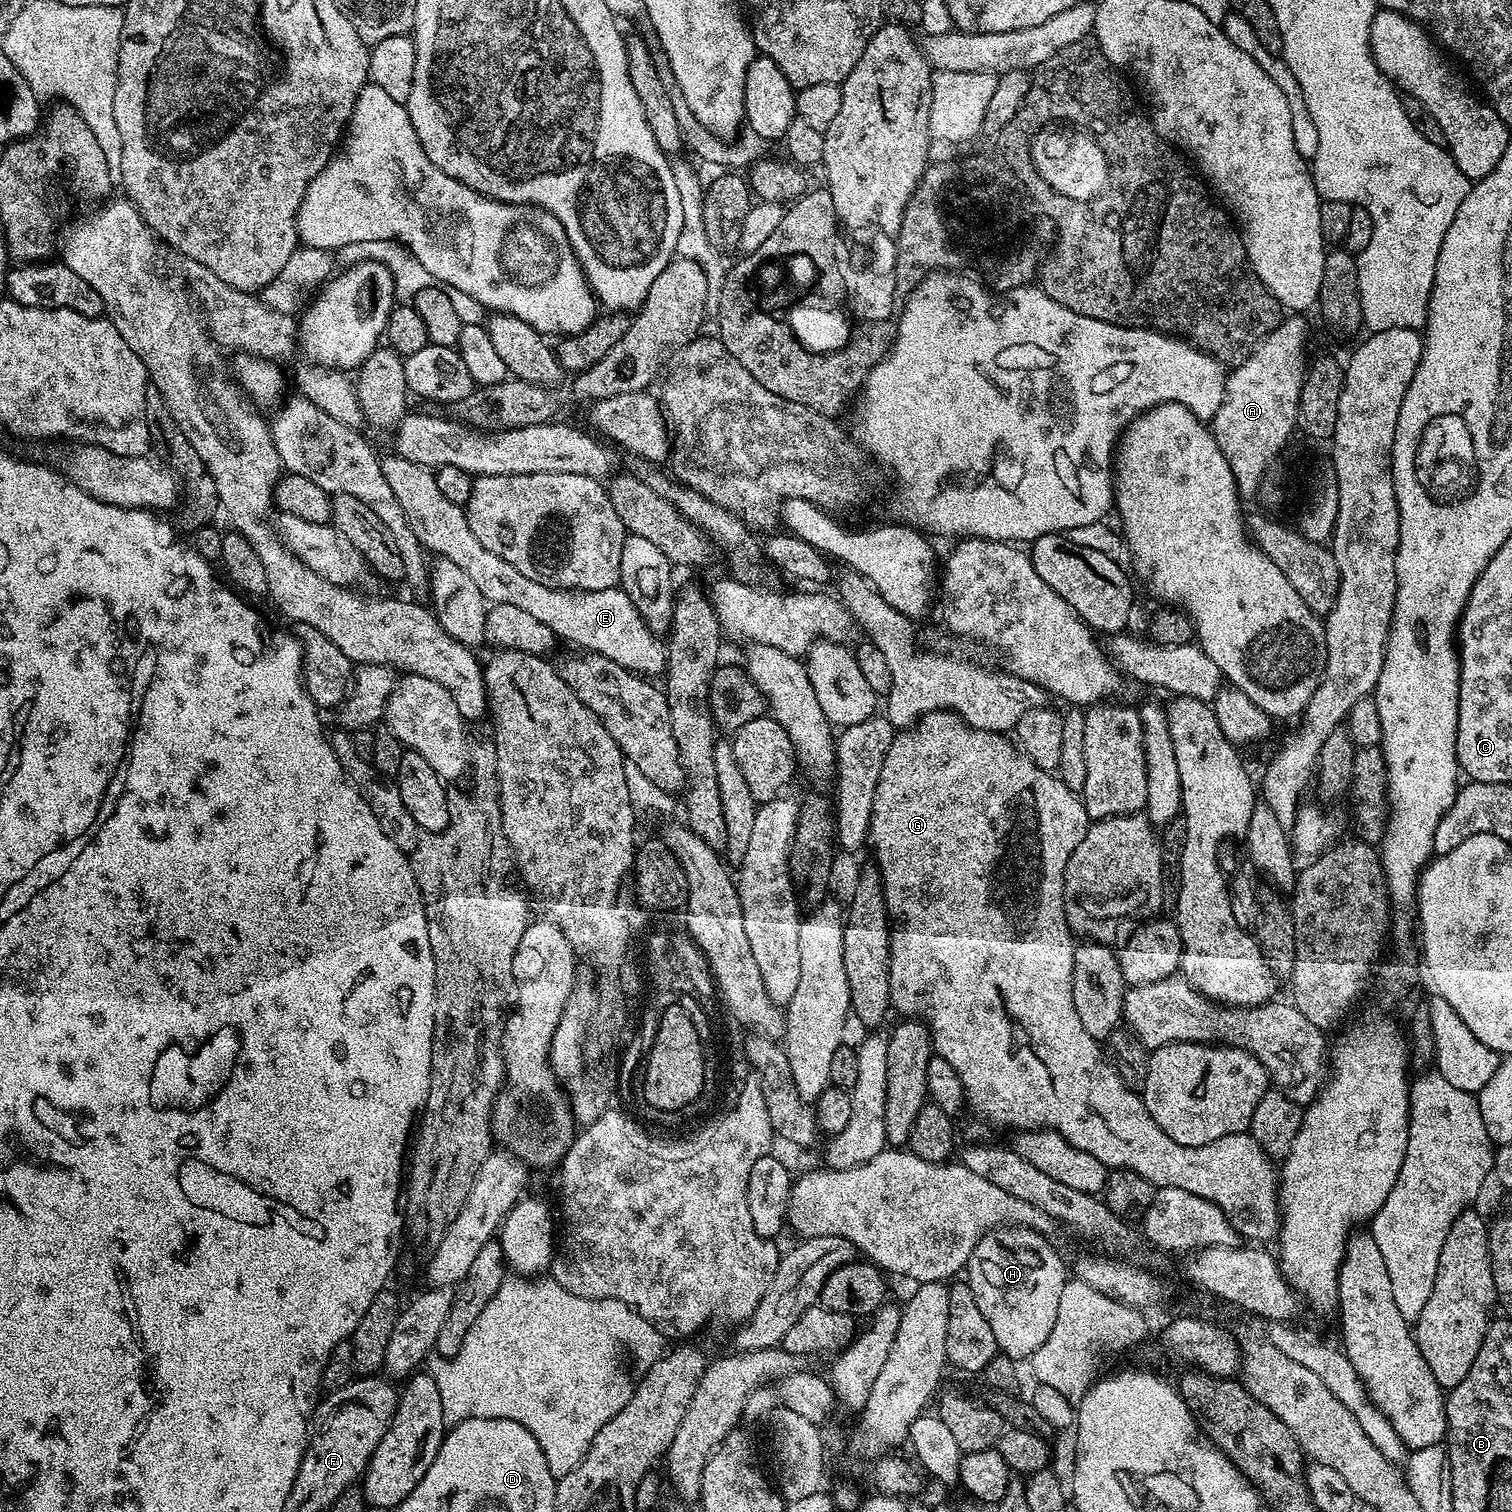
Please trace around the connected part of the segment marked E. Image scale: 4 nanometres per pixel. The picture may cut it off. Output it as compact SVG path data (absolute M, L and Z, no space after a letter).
M395 454L383 457L380 466L382 474L386 474L386 482L390 482L394 498L398 498L421 544L429 553L436 552L432 554L462 566L462 570L470 574L474 586L482 590L485 601L493 605L509 603L518 606L545 623L561 641L569 640L577 644L577 649L604 655L638 676L656 678L656 675L659 677L665 671L668 662L665 641L656 640L657 633L648 627L623 588L617 586L578 592L551 588L542 582L534 582L534 578L526 578L522 570L510 566L510 562L498 558L498 554L490 554L490 550L478 542L474 530L470 530L467 511L461 505L449 502L440 493L433 469L423 468Z

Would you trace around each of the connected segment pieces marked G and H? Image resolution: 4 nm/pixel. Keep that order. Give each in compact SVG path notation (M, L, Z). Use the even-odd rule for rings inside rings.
M931 712L930 714L917 720L910 728L897 731L892 738L890 750L886 750L886 762L882 762L882 772L878 778L878 786L874 794L874 804L872 806L872 817L868 826L867 843L872 844L872 852L874 863L880 874L880 883L884 886L884 905L888 908L888 915L893 921L900 923L900 928L893 927L892 934L892 949L890 950L890 998L892 999L891 1007L896 1008L904 1018L915 1018L923 1022L928 1028L928 1033L932 1035L932 1050L933 1053L942 1058L946 1058L946 1062L950 1062L950 1066L954 1066L954 1070L958 1074L958 1078L964 1087L964 1099L967 1107L972 1107L972 1112L976 1116L981 1116L988 1124L993 1124L996 1128L1012 1128L1011 1130L1035 1130L1038 1128L1048 1128L1051 1132L1062 1134L1062 1138L1066 1138L1066 1142L1070 1142L1070 1146L1074 1146L1078 1150L1086 1150L1086 1154L1094 1154L1094 1158L1098 1158L1098 1162L1105 1164L1110 1170L1113 1168L1125 1168L1126 1170L1134 1170L1134 1174L1142 1174L1142 1178L1146 1178L1157 1188L1177 1188L1178 1190L1190 1190L1190 1194L1198 1194L1202 1198L1206 1198L1212 1204L1218 1205L1225 1214L1228 1215L1229 1222L1232 1223L1232 1228L1236 1232L1237 1237L1246 1239L1248 1242L1264 1242L1260 1240L1277 1239L1280 1230L1280 1194L1278 1191L1278 1172L1274 1167L1273 1161L1267 1154L1258 1146L1258 1142L1248 1132L1239 1132L1238 1134L1230 1134L1218 1138L1214 1142L1210 1142L1201 1148L1194 1146L1178 1146L1178 1142L1174 1142L1174 1138L1170 1138L1170 1134L1166 1134L1166 1130L1162 1130L1162 1126L1158 1126L1158 1122L1154 1122L1154 1118L1150 1118L1150 1110L1146 1110L1144 1105L1144 1097L1137 1089L1129 1088L1128 1084L1122 1077L1117 1074L1115 1067L1106 1057L1100 1053L1101 1045L1090 1034L1086 1034L1086 1029L1082 1027L1082 1018L1078 1018L1078 1010L1074 1010L1074 990L1072 989L1072 975L1074 974L1074 950L1076 949L1077 941L1074 939L1074 934L1068 929L1066 922L1066 910L1064 909L1064 875L1066 874L1066 862L1070 862L1070 854L1074 854L1074 846L1078 846L1078 842L1082 842L1082 838L1086 838L1086 830L1088 829L1090 818L1084 809L1084 801L1077 793L1070 790L1070 786L1066 786L1061 782L1059 775L1047 772L1038 767L1028 756L1024 755L1023 751L1007 735L998 732L987 732L981 728L971 728L970 725L964 723L959 716L954 712Z
M993 1230L974 1246L968 1259L966 1282L974 1290L978 1310L982 1310L1000 1352L1017 1362L1027 1361L1050 1338L1058 1302L1066 1283L1064 1260L1043 1232Z

